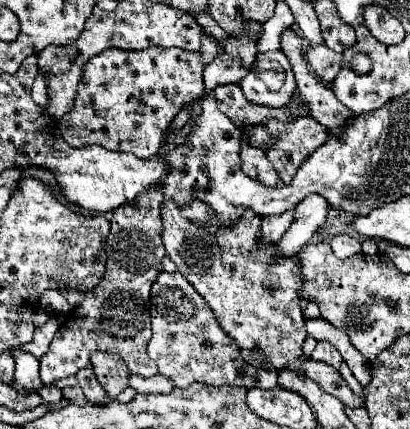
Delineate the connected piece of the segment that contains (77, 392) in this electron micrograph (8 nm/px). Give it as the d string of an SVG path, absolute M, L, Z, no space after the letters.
M75 385L75 387L65 387L65 389L63 389L63 397L69 399L71 403L75 403L75 405L85 405L85 403L87 403L87 399L85 399L85 395L83 395L83 391L81 391L79 385Z

